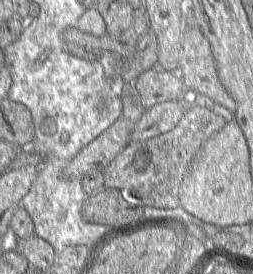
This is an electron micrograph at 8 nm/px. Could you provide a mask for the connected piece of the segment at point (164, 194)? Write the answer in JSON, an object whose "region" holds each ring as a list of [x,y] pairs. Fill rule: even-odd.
{"region":[[[196,106],[193,108],[190,108],[185,111],[184,115],[182,116],[181,120],[177,124],[177,126],[161,135],[155,136],[153,138],[150,138],[143,142],[130,142],[103,170],[104,173],[104,187],[107,188],[113,188],[119,190],[123,197],[126,199],[127,196],[132,196],[134,198],[131,203],[139,204],[141,206],[152,206],[159,209],[175,209],[180,206],[180,200],[179,200],[179,187],[180,183],[182,181],[183,176],[190,168],[196,154],[202,147],[202,145],[216,132],[220,131],[225,125],[226,120],[224,120],[221,116],[213,113],[212,111],[208,110],[205,107]]]}

